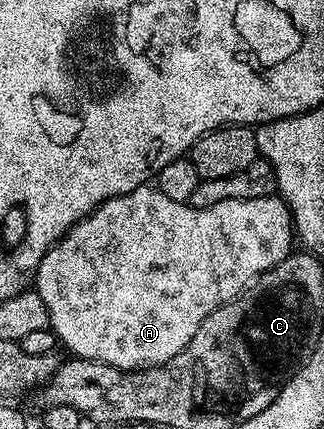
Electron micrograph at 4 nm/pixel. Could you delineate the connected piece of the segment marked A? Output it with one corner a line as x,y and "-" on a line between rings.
145,184
139,186
134,192
106,200
91,214
85,216
81,222
77,222
59,242
55,242
40,261
40,267
36,269
34,288
42,296
42,304
46,304
48,324
56,334
57,343
61,347
65,346
69,350
67,352
69,355
101,362
119,370
146,370
149,366
166,364
166,360
178,356
178,352
182,352
186,344
194,340
194,332
198,332
202,320
206,320
210,312
222,308
230,300
243,294
261,274
274,268
282,260
286,260
293,250
292,213
288,211
288,206
279,196
251,198
250,200
222,200
218,204
200,210
188,202
170,200
170,196
166,196
155,185

